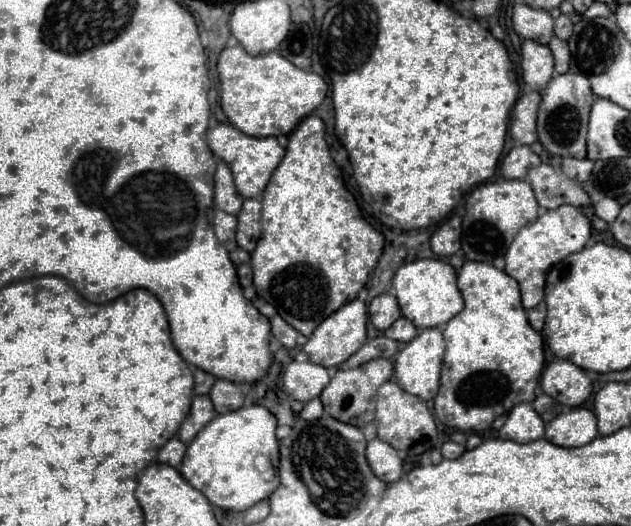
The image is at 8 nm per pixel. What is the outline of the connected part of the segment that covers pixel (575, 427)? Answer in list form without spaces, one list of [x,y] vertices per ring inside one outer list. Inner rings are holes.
[[[574,407],[572,411],[560,413],[554,421],[550,421],[546,425],[544,437],[562,447],[586,445],[594,437],[598,437],[596,415],[586,407]]]

